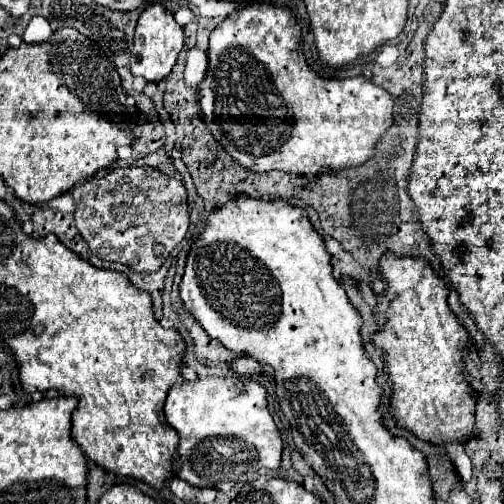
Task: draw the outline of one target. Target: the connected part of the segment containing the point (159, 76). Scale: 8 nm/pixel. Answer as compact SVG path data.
M151 4L137 20L131 52L131 74L143 76L147 82L161 82L169 76L171 68L177 62L177 56L183 48L183 28L175 22L173 14L167 12L161 4Z

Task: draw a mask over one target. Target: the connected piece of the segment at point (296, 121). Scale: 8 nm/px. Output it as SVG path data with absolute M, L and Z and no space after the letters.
M255 4L255 6L247 6L243 10L235 10L215 28L215 32L211 34L211 40L209 40L209 70L199 88L199 104L203 110L203 120L205 120L207 128L211 130L211 134L215 136L215 140L227 150L227 154L231 154L243 168L247 168L251 172L281 170L281 172L299 174L299 176L305 176L305 174L317 176L317 174L331 174L331 172L337 172L343 168L361 166L375 154L375 146L377 146L379 138L393 124L393 98L381 86L373 84L371 80L365 80L363 76L345 78L345 80L323 80L321 76L317 76L305 62L305 56L301 50L301 28L299 28L295 16L289 12L289 8L273 6L273 4Z

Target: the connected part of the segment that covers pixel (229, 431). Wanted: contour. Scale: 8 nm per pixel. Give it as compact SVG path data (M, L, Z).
M211 376L169 388L165 418L179 434L181 464L175 474L197 488L229 492L239 482L255 480L257 470L279 468L283 442L267 410L265 388L241 376Z

